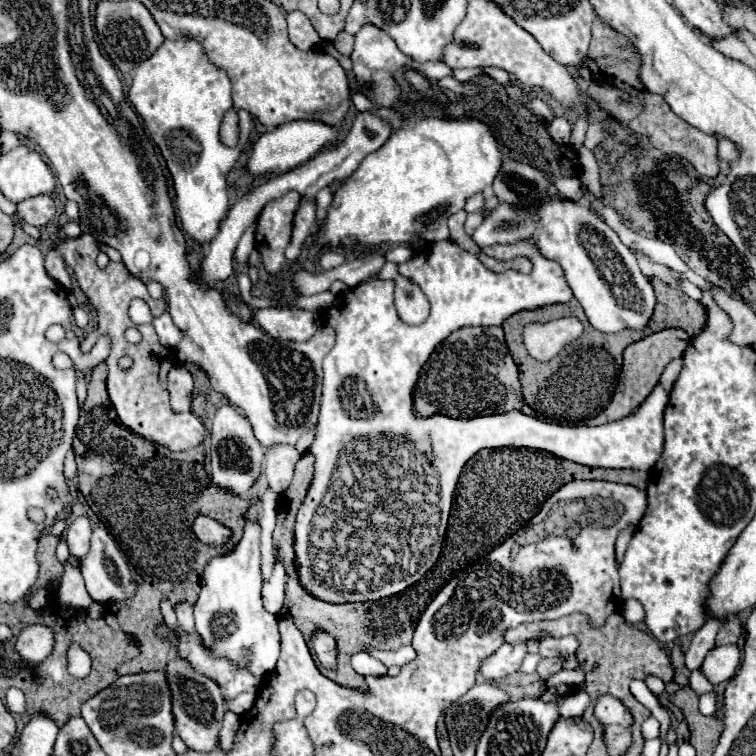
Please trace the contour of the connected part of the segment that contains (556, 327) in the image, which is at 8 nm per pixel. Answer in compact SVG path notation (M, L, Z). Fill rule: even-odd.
M576 317L552 319L548 323L524 325L522 339L526 351L540 363L556 357L568 343L576 341L584 333L584 325Z

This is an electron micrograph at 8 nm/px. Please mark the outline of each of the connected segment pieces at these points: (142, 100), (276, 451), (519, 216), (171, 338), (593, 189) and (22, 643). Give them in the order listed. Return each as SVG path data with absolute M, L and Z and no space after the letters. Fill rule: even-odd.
M180 35L166 39L150 59L136 67L128 91L128 101L144 119L144 125L172 175L182 229L198 243L208 243L218 233L218 225L228 211L226 173L240 157L252 131L250 113L238 111L238 145L228 147L220 141L220 123L234 107L230 89L228 73L204 55L204 47L196 39Z
M274 445L274 447L266 449L264 475L276 493L282 493L288 489L288 485L294 477L296 461L298 461L296 449L290 445Z
M546 199L546 201L542 201L542 205L538 209L532 209L532 211L514 209L512 205L500 203L472 235L472 239L480 247L488 247L488 245L496 245L496 243L514 243L514 241L526 239L526 237L538 239L538 247L540 247L542 255L556 259L564 267L566 281L568 281L574 297L580 301L590 325L594 329L598 329L602 333L616 333L616 331L624 331L624 329L640 331L640 327L648 325L654 305L656 305L656 295L654 295L652 283L642 275L634 253L620 241L618 233L614 229L610 229L604 221L600 221L592 209L580 207L578 203L574 203L570 199Z
M164 311L160 317L154 319L154 327L156 327L156 333L158 333L158 337L160 337L160 343L166 345L166 347L170 347L170 349L176 347L178 341L182 339L182 331L174 327L174 323L172 323L172 318L168 311Z
M580 147L578 155L580 155L580 165L582 165L582 177L580 177L580 181L586 183L586 189L594 197L598 197L598 199L604 197L602 181L600 181L600 169L598 169L598 163L596 163L594 153L588 151L586 147Z
M26 625L16 639L16 653L32 667L40 665L54 647L54 635L48 625Z

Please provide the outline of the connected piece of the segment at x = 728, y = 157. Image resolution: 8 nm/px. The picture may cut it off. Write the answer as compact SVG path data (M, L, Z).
M720 137L720 139L718 139L718 159L720 159L720 161L724 161L724 163L730 163L730 161L732 161L732 159L736 159L736 157L738 157L736 145L734 145L734 143L730 143L728 139Z

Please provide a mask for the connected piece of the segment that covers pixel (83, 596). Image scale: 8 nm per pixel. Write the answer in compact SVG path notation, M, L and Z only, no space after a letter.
M64 565L64 573L60 579L60 587L58 587L58 603L62 607L80 607L80 609L88 609L92 605L92 599L84 587L80 569L74 565Z

